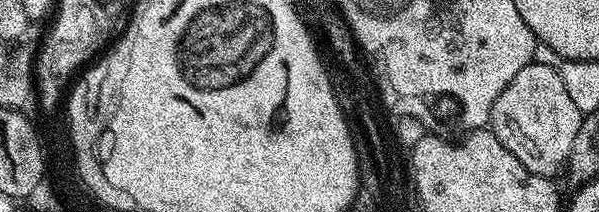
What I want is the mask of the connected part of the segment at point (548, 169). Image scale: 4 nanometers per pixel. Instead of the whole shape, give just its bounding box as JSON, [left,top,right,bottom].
[490,62,581,177]

